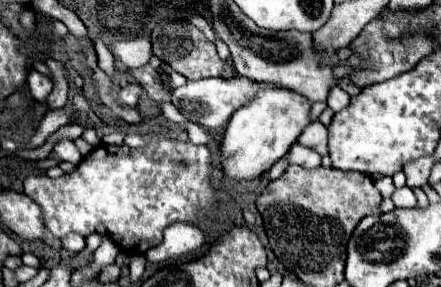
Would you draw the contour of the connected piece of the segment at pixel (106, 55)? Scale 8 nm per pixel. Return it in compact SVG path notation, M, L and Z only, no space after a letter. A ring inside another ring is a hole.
M96 39L93 42L99 68L105 70L109 76L113 76L113 74L115 74L115 60L113 54L101 40Z

